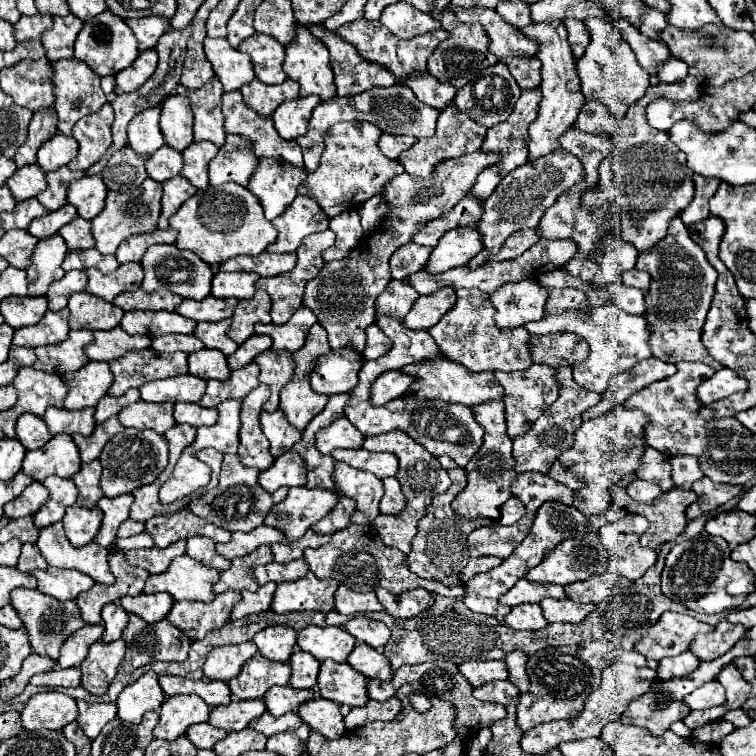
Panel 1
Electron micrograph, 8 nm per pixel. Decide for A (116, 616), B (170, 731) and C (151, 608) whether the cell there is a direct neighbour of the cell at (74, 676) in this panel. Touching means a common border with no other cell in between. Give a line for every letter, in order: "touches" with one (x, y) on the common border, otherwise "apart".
A: apart
B: apart
C: apart

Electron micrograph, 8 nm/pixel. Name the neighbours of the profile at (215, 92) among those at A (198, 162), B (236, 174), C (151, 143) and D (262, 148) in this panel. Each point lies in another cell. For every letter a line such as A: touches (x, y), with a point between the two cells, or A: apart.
A: touches (209, 141)
B: touches (224, 141)
C: apart
D: touches (222, 113)

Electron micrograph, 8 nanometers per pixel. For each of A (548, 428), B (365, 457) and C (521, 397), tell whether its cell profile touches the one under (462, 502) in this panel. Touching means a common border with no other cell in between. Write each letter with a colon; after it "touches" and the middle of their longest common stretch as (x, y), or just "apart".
A: touches (513, 458)
B: apart
C: touches (505, 420)

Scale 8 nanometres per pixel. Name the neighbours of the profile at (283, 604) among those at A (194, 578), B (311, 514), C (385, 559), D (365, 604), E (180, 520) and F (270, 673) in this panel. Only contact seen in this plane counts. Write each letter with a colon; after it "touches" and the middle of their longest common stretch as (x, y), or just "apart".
A: apart
B: apart
C: touches (324, 578)
D: touches (333, 596)
E: apart
F: apart

